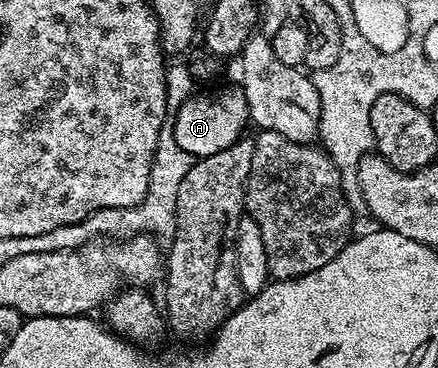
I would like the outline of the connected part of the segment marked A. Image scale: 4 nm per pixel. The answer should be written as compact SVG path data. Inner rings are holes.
M234 83L220 89L217 95L197 93L185 100L173 119L173 137L183 150L195 159L211 156L238 141L244 134L245 125L249 123L249 111L240 84Z

